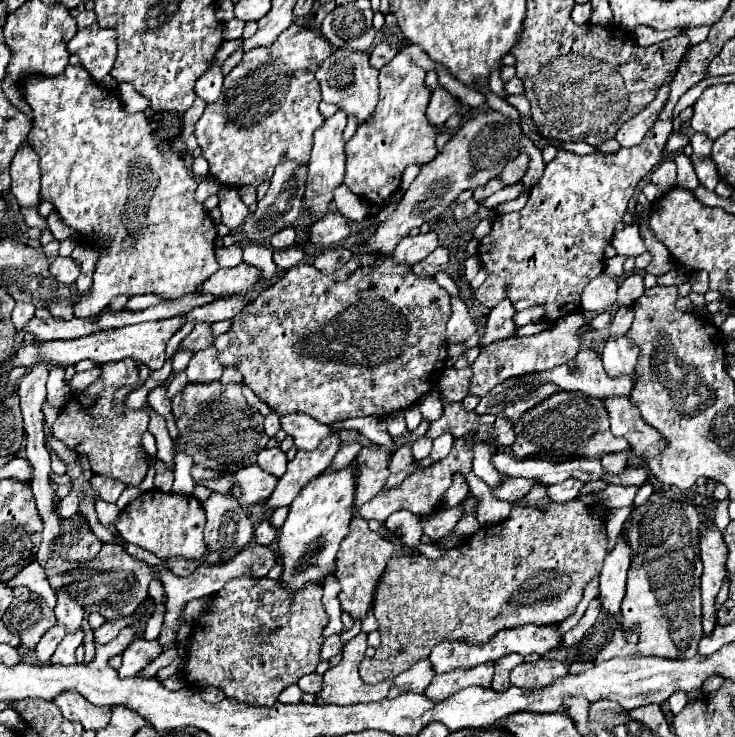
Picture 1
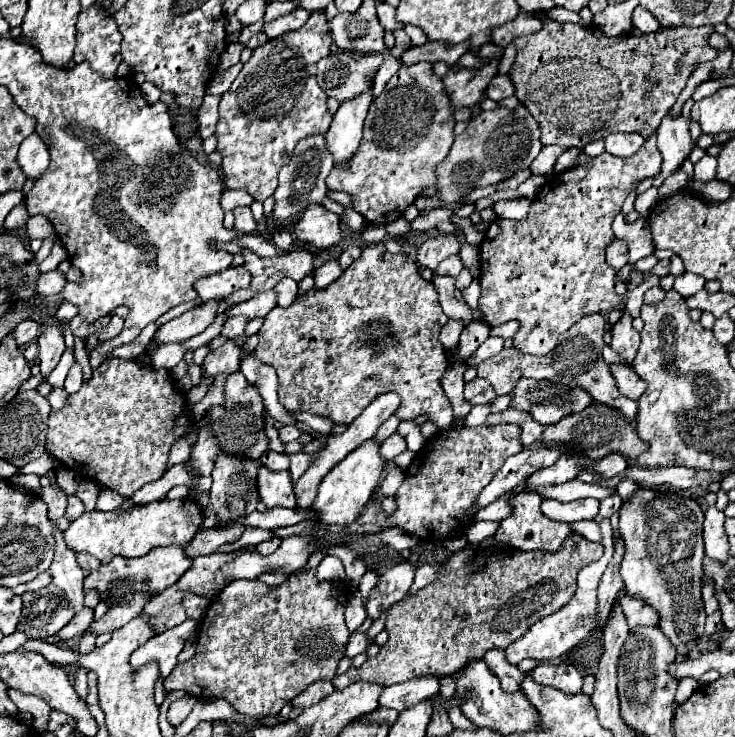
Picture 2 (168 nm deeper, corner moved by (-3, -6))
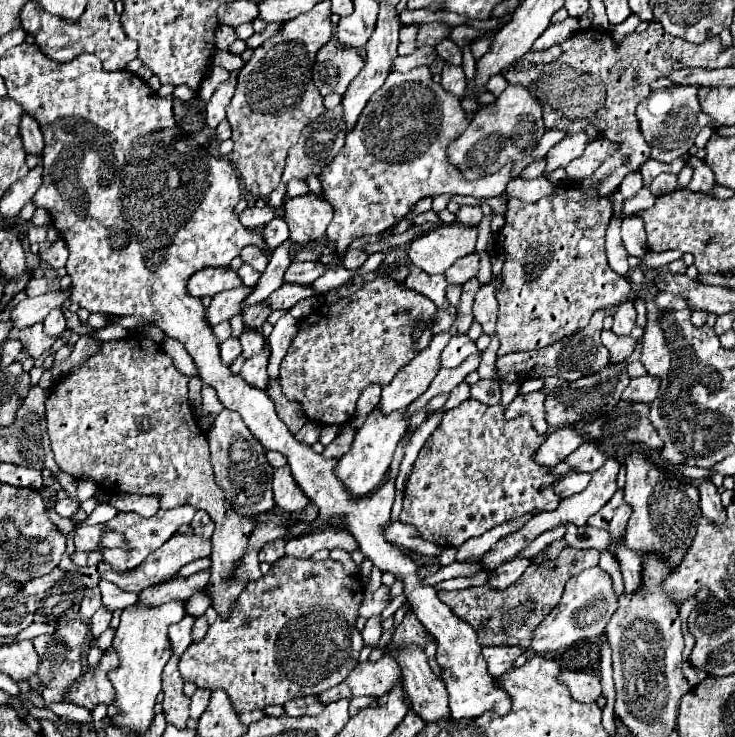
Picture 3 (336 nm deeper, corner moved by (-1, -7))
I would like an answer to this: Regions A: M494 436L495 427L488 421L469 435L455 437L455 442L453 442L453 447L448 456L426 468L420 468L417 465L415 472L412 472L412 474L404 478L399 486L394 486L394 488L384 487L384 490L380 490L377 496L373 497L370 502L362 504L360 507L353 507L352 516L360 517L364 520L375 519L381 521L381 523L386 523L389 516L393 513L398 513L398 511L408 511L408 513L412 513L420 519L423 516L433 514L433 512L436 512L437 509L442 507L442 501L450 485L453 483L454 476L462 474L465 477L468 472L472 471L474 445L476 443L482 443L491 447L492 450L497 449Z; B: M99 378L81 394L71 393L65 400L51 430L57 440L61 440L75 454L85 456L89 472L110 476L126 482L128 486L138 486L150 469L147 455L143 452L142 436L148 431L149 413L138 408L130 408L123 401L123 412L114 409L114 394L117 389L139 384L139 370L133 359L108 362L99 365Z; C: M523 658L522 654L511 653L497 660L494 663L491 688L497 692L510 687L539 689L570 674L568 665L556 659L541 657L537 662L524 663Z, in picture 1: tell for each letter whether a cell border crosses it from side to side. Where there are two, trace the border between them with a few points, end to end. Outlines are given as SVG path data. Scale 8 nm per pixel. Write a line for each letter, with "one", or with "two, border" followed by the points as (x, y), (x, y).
A: one
B: one
C: two, border (523, 663), (519, 663), (509, 674), (509, 683), (512, 686)

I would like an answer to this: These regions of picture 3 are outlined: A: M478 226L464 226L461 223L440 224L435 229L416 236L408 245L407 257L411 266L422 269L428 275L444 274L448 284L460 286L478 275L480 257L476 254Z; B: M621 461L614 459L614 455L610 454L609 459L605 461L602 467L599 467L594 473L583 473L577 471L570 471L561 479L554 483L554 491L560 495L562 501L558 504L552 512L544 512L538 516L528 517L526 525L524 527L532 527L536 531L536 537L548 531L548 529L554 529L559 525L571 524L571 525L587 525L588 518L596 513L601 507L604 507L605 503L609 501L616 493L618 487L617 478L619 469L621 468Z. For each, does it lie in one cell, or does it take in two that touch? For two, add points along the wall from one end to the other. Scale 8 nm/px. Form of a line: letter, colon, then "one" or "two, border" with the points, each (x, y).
A: two, border (474, 252), (460, 257), (442, 273)
B: two, border (591, 474), (589, 483), (581, 491), (562, 499)

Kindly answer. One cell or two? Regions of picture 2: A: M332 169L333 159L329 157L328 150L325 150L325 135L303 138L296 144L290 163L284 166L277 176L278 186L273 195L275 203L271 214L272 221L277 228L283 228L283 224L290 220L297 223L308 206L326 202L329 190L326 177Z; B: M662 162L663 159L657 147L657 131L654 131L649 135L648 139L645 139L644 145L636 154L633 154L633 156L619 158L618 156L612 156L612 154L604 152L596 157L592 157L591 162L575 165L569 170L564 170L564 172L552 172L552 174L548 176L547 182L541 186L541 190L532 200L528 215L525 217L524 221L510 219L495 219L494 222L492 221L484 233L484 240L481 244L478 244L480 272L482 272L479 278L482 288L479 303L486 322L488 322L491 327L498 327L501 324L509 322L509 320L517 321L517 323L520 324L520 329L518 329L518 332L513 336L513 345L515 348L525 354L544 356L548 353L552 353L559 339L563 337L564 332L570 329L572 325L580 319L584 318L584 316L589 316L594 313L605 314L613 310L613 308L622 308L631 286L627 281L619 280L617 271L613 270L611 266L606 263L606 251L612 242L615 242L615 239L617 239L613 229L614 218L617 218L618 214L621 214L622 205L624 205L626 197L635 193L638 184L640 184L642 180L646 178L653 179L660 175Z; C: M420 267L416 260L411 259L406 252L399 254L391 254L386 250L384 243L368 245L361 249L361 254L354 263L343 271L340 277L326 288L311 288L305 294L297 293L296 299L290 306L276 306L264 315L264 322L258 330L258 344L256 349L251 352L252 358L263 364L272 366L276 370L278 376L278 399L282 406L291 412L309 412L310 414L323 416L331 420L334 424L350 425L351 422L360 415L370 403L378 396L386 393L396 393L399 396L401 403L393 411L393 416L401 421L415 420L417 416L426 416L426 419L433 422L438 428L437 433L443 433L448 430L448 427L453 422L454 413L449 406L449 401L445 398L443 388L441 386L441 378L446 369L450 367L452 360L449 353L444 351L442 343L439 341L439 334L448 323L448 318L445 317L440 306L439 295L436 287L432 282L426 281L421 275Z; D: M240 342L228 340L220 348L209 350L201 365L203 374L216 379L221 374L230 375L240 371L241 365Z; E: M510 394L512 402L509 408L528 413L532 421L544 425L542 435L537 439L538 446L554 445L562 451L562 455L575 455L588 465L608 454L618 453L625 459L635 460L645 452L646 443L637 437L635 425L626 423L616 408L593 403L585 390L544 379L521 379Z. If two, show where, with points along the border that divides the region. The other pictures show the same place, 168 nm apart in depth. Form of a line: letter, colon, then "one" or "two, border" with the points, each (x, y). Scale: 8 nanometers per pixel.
A: one
B: one
C: one
D: one
E: two, border (592, 402), (579, 411), (568, 413), (564, 417), (548, 423), (545, 427)

